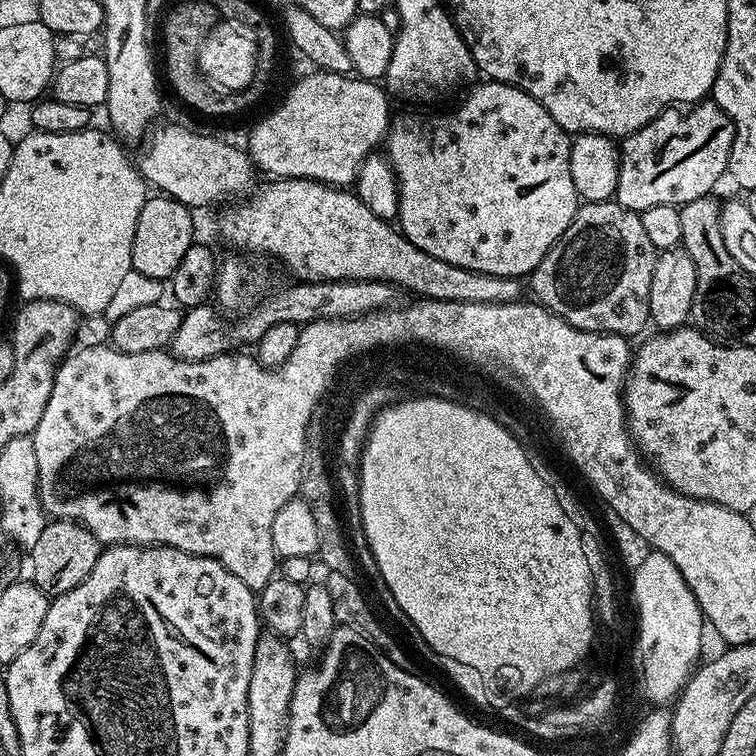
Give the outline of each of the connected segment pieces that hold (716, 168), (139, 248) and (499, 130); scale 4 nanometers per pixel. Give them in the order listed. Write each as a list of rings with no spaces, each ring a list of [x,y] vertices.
[[[697,102],[685,111],[685,116],[680,112],[679,107],[670,107],[642,130],[623,137],[614,197],[623,208],[642,213],[650,206],[694,202],[694,198],[709,195],[720,175],[727,173],[734,142],[732,119],[715,102]]]
[[[163,194],[149,195],[148,201],[140,207],[138,226],[132,231],[132,271],[146,274],[146,278],[171,281],[174,270],[178,270],[178,262],[186,255],[186,250],[194,242],[192,236],[196,228],[192,225],[193,209],[173,196]]]
[[[485,79],[483,83],[469,87],[468,97],[449,116],[419,116],[416,112],[408,112],[397,120],[395,117],[389,123],[386,155],[396,172],[396,181],[400,187],[398,228],[418,250],[434,258],[442,258],[442,262],[450,262],[450,266],[462,266],[462,270],[474,270],[478,274],[528,278],[538,266],[538,262],[542,262],[542,258],[546,258],[546,254],[555,246],[558,238],[566,234],[566,226],[574,222],[576,211],[582,203],[579,194],[574,190],[574,178],[570,178],[572,140],[569,133],[564,132],[562,126],[554,122],[554,118],[550,118],[546,106],[530,98],[530,94],[512,84],[503,84],[497,80]]]

